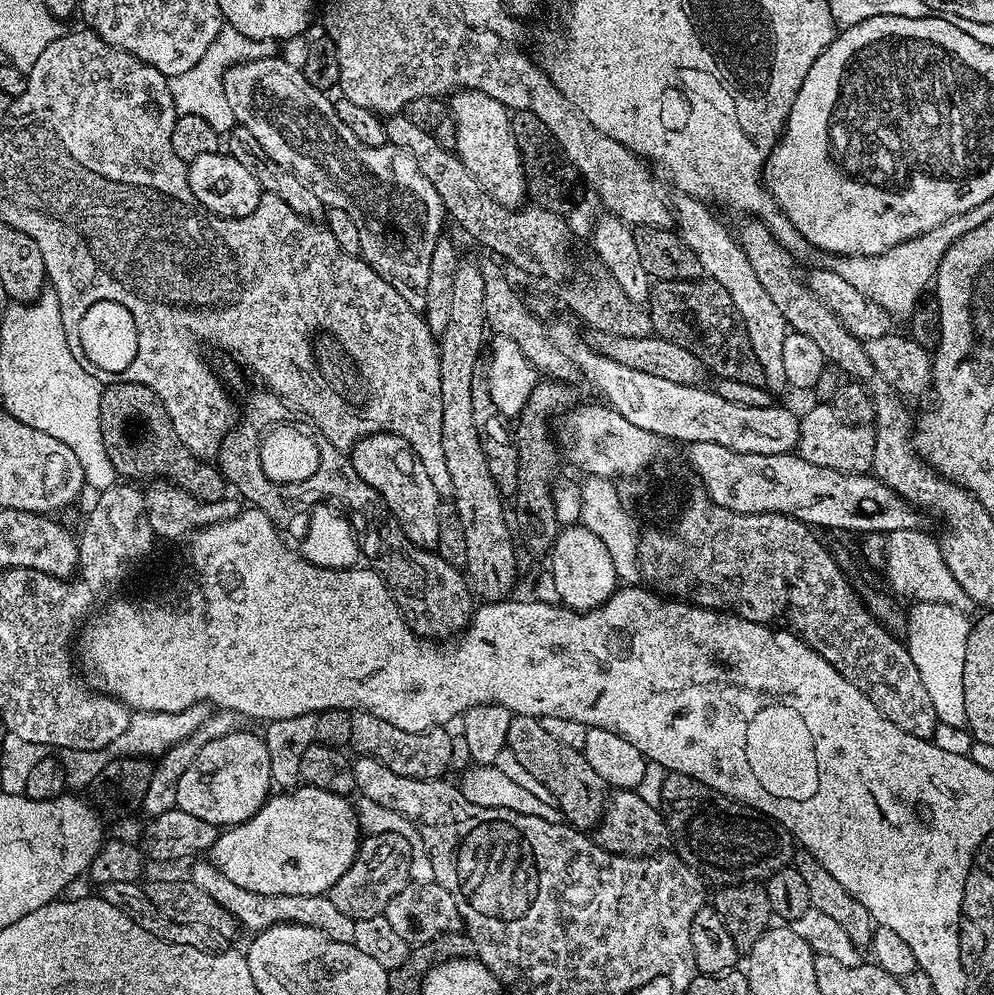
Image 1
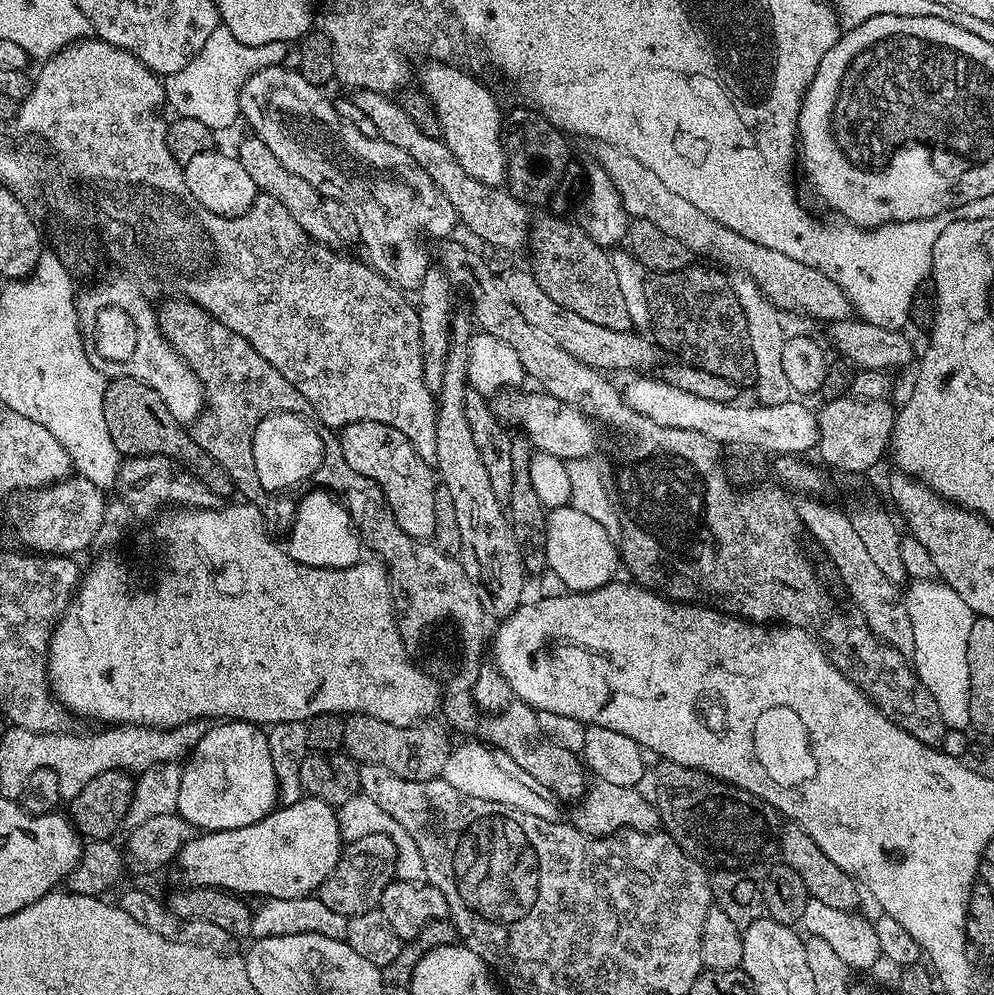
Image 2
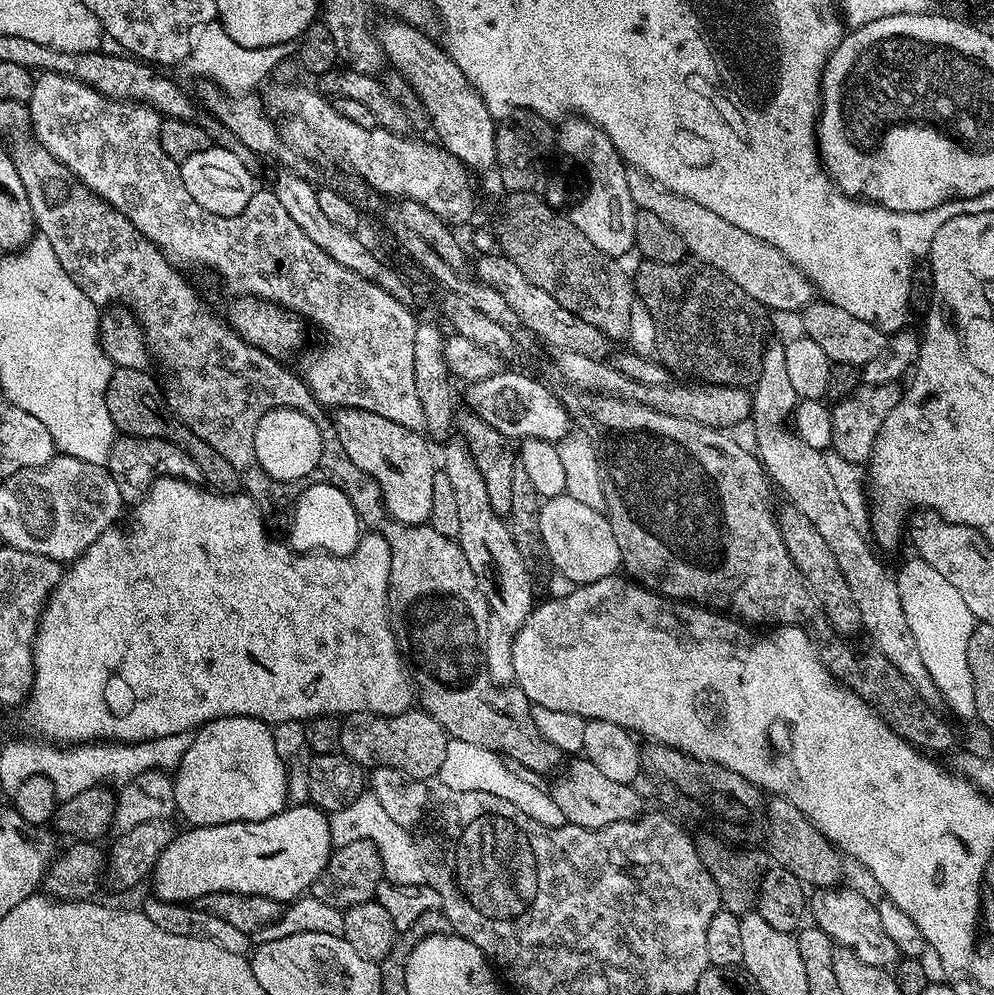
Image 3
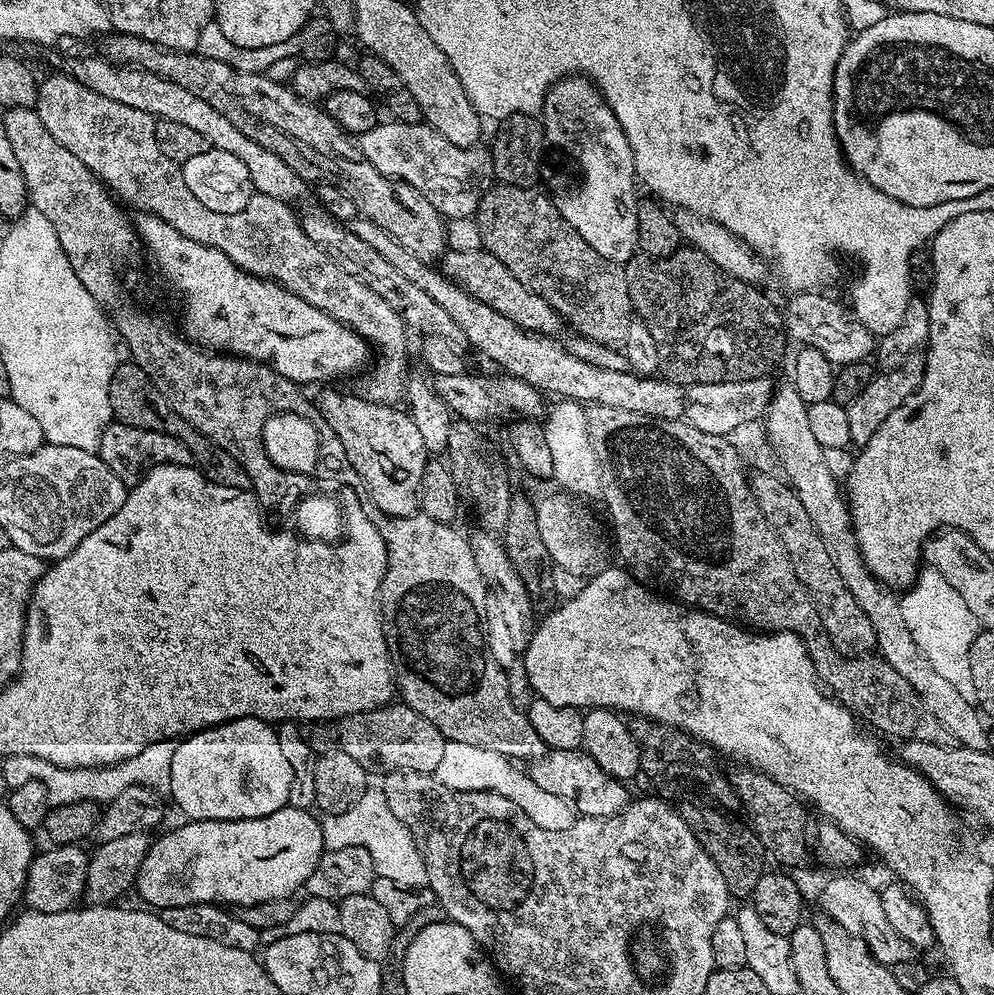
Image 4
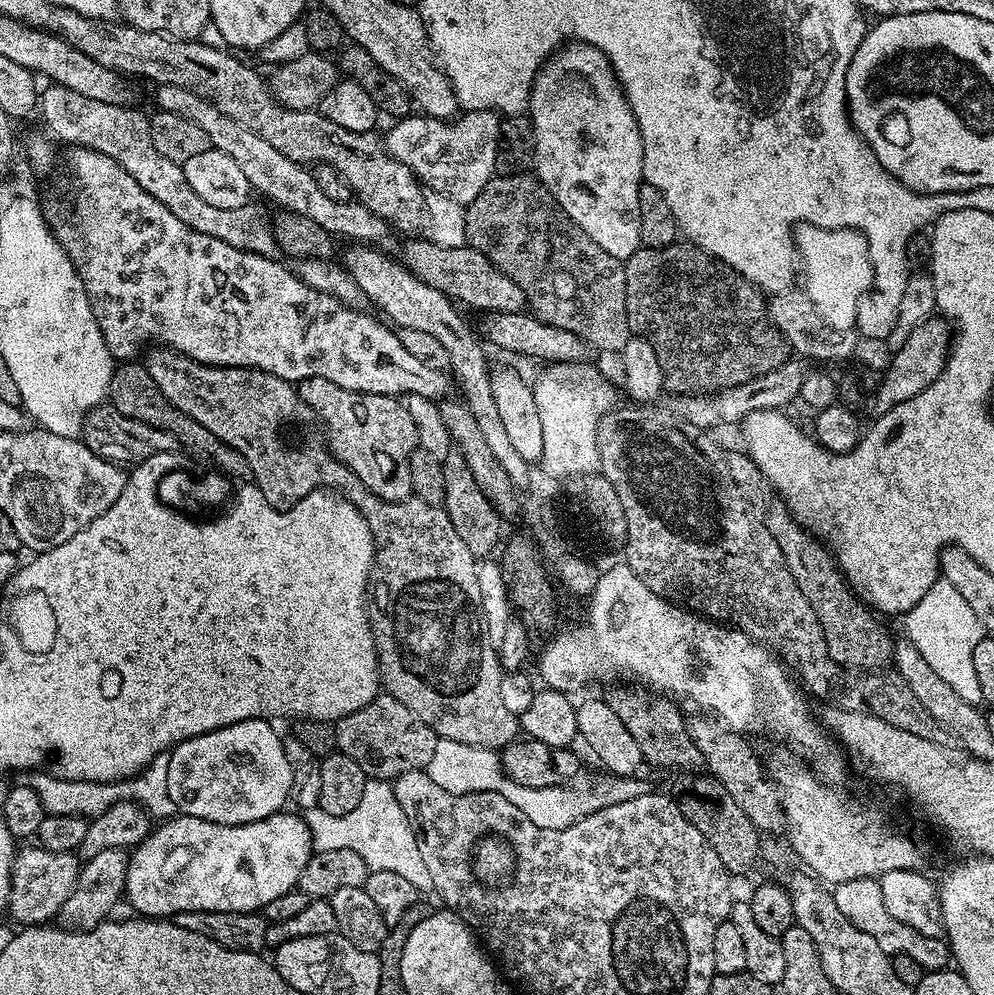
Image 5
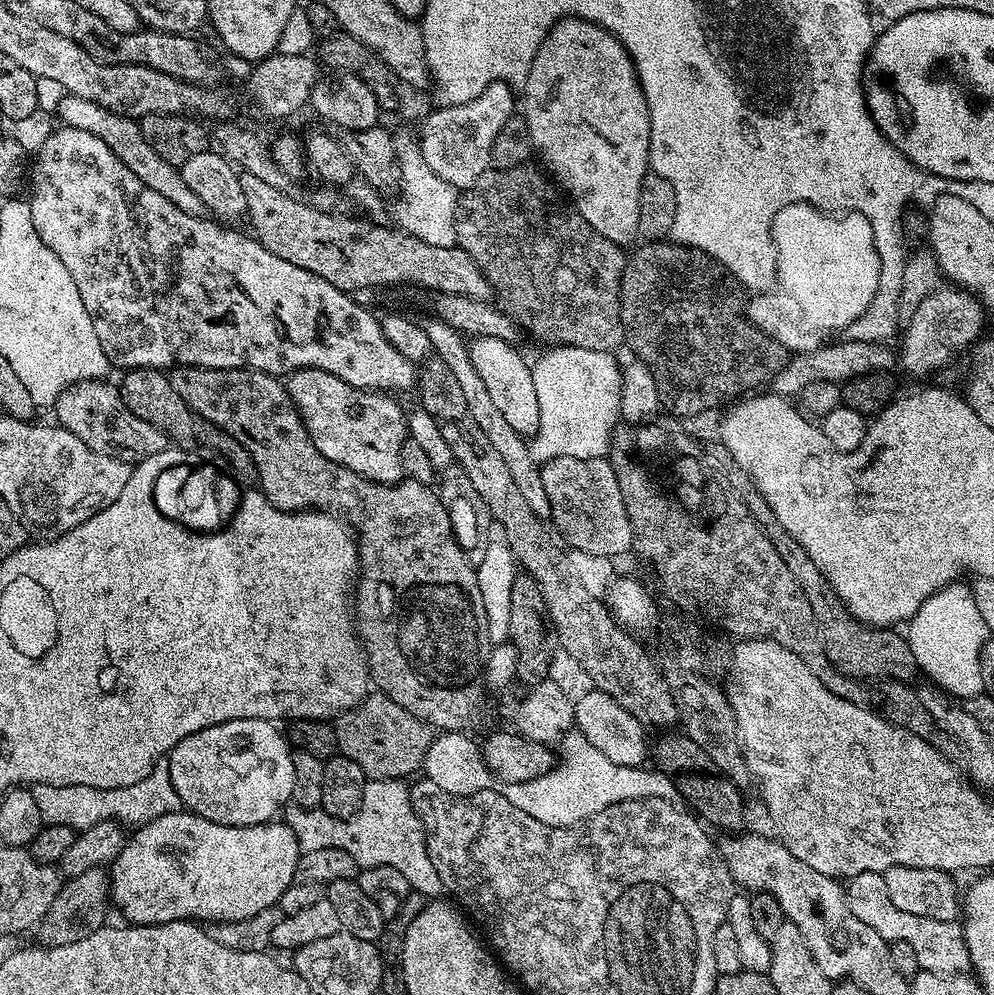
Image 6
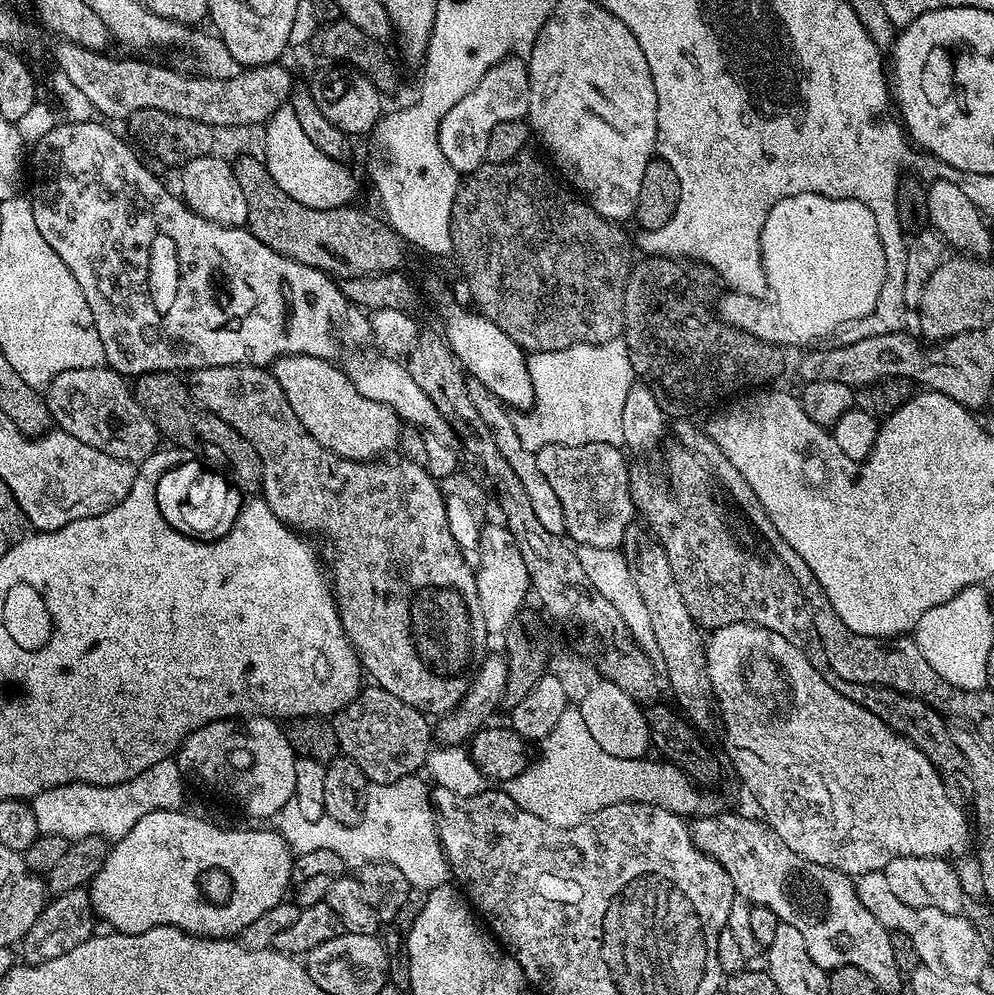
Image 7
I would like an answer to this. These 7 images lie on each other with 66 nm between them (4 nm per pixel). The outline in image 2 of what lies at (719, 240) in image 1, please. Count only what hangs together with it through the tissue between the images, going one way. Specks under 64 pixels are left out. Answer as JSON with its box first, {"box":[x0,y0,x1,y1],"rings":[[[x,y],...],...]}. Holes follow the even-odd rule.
{"box":[731,274,794,406],"rings":[[[736,274],[731,277],[732,289],[742,306],[742,314],[746,314],[748,333],[750,334],[750,350],[754,350],[754,366],[756,367],[756,400],[766,406],[781,404],[793,399],[794,393],[790,381],[786,378],[782,363],[782,346],[786,339],[784,324],[780,321],[781,313],[764,296],[764,291],[747,274]]]}

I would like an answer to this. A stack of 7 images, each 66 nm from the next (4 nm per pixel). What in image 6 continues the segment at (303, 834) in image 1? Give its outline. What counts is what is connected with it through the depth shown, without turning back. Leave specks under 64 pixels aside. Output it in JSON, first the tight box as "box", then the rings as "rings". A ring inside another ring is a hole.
{"box":[110,812,300,924],"rings":[[[167,812],[139,825],[127,837],[122,854],[110,865],[110,900],[128,924],[165,924],[175,920],[230,923],[279,905],[282,894],[294,882],[300,843],[283,822],[239,828],[210,822],[193,812]]]}

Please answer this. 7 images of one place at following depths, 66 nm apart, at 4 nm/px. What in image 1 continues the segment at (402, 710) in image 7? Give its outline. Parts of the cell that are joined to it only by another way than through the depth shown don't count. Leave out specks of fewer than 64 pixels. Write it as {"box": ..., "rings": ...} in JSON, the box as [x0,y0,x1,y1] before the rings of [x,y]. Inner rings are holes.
{"box":[350,712,452,780],"rings":[[[352,712],[350,748],[356,751],[357,757],[369,756],[382,762],[382,766],[390,766],[394,774],[419,780],[439,780],[452,764],[452,740],[444,732],[447,731],[440,726],[428,732],[407,732],[398,730],[398,726],[390,726],[390,722],[382,722],[382,718],[374,718],[369,712]]]}

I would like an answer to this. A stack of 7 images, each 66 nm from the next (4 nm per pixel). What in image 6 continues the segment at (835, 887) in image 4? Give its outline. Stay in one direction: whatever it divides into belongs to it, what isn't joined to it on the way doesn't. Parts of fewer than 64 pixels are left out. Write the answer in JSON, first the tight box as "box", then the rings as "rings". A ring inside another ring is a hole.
{"box":[846,872,971,974],"rings":[[[867,872],[851,877],[846,884],[846,895],[850,910],[854,918],[858,918],[858,922],[866,922],[870,930],[878,930],[878,934],[882,934],[886,941],[907,942],[914,950],[921,969],[945,974],[964,974],[971,969],[963,927],[950,920],[935,920],[898,910],[886,894],[886,882],[882,872]]]}

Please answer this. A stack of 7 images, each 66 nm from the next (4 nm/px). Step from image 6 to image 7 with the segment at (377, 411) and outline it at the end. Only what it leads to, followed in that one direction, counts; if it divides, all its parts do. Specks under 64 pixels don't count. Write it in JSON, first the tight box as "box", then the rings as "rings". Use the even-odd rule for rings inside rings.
{"box":[270,356,402,462],"rings":[[[280,356],[272,361],[270,371],[272,377],[282,386],[282,394],[286,394],[286,402],[290,402],[290,410],[298,414],[298,422],[306,426],[306,430],[326,450],[338,454],[347,460],[363,460],[376,462],[387,457],[388,451],[395,449],[400,442],[402,421],[399,416],[382,402],[358,394],[351,375],[339,368],[339,363],[313,356]]]}

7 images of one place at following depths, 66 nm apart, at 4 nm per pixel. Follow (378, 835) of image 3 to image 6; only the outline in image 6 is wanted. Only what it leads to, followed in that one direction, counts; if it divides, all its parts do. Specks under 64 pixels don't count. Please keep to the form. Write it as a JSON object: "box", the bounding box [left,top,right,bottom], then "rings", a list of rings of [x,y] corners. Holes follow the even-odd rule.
{"box":[282,780,444,898],"rings":[[[368,780],[361,808],[348,820],[339,820],[321,810],[306,810],[294,802],[283,809],[282,820],[294,830],[301,852],[334,846],[346,850],[360,868],[373,868],[379,864],[394,866],[394,870],[406,878],[409,889],[421,892],[425,898],[436,898],[444,892],[438,870],[434,870],[434,862],[430,862],[420,817],[412,806],[412,794],[404,780]]]}

